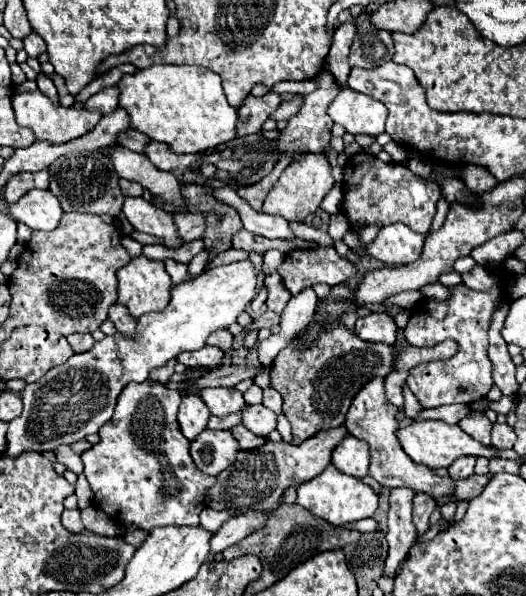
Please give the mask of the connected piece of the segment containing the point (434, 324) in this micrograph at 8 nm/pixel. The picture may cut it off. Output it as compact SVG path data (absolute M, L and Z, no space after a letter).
M464 284L450 286L450 296L446 300L422 300L412 316L408 326L404 328L406 340L412 346L436 346L444 340L456 340L460 344L460 352L444 362L428 362L410 370L406 384L422 404L422 408L436 408L442 404L472 404L480 398L486 398L492 388L492 364L488 360L488 326L492 314L510 300L510 296L498 286L488 292L470 290Z

